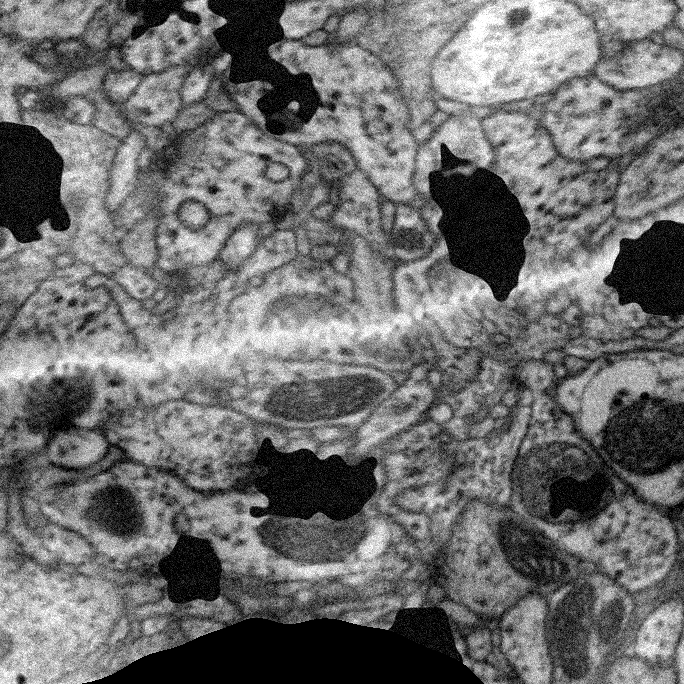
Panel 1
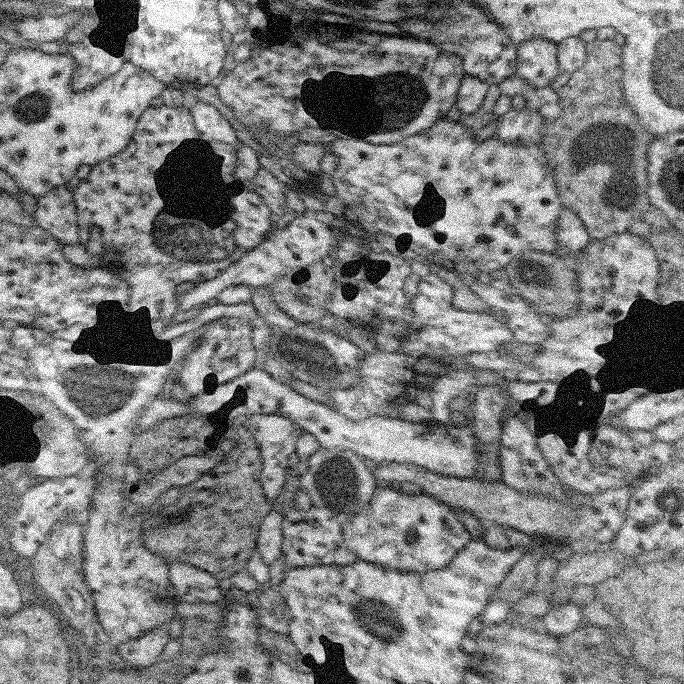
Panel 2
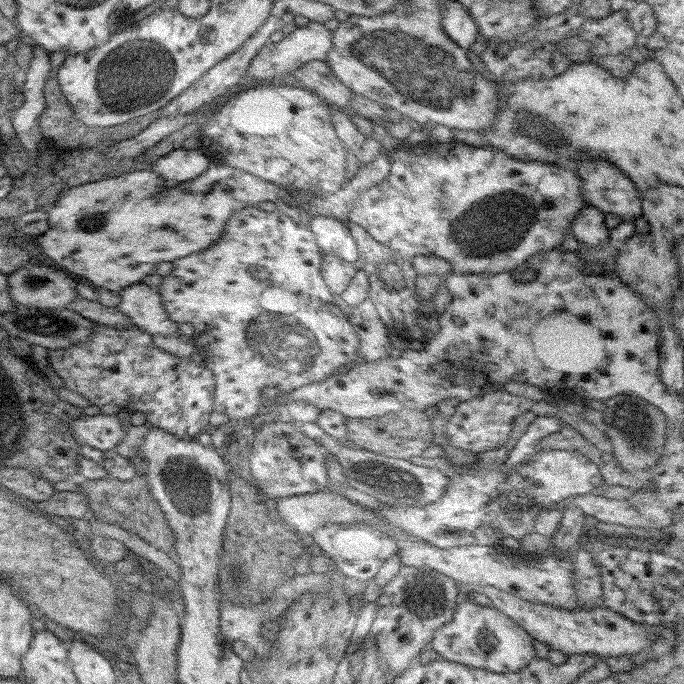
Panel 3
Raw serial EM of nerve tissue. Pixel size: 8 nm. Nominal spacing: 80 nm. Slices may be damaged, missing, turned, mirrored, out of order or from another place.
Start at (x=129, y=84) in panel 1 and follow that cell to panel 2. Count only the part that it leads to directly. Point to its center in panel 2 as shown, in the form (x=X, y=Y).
(x=538, y=63)

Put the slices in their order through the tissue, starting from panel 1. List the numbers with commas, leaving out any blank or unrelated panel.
1, 2, 3

